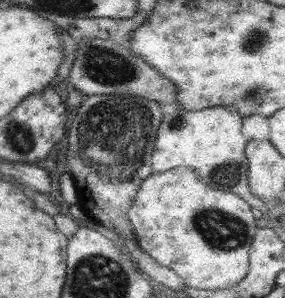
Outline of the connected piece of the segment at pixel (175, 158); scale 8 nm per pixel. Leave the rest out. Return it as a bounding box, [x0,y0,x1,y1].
[151,103,265,208]

